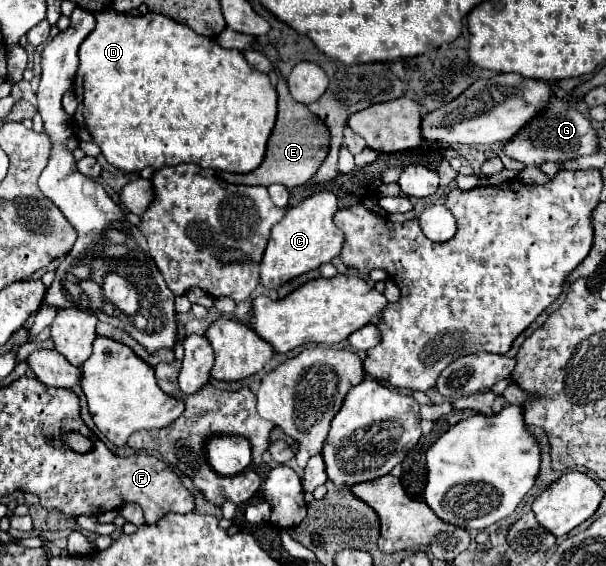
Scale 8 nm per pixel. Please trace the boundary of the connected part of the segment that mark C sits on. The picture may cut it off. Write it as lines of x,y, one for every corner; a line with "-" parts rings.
329,191
315,193
303,203
285,211
283,219
271,229
269,245
265,249
261,261
261,283
265,289
277,289
293,277
317,269
323,263
329,263
343,249
345,235
333,223
333,215
337,213
337,197

